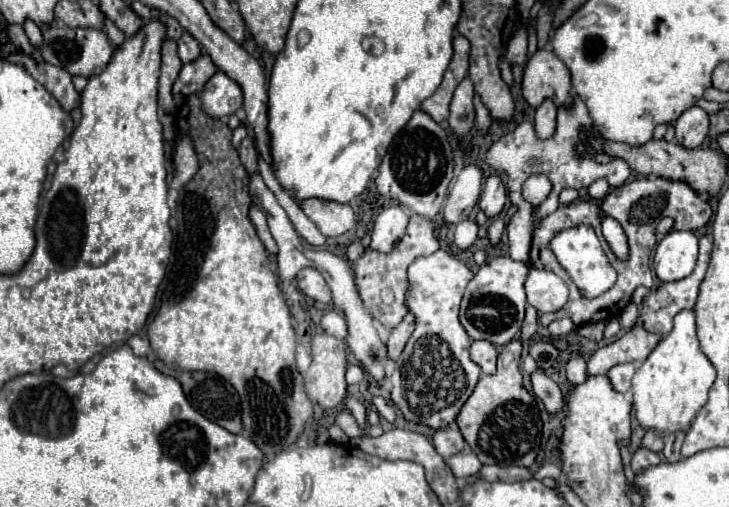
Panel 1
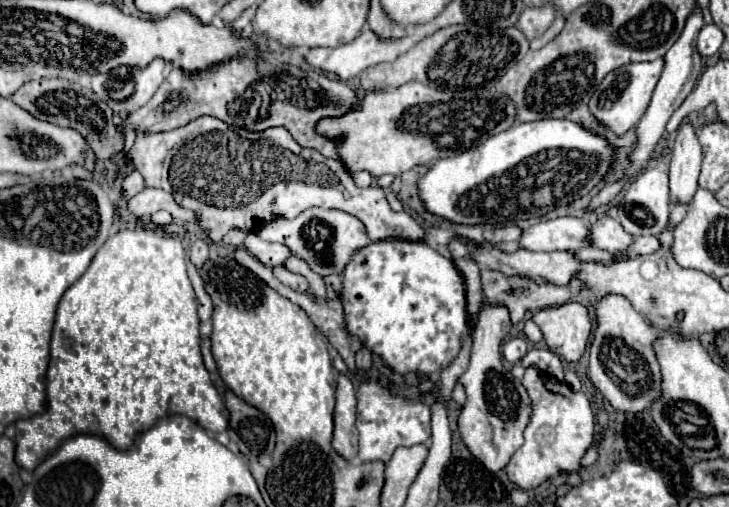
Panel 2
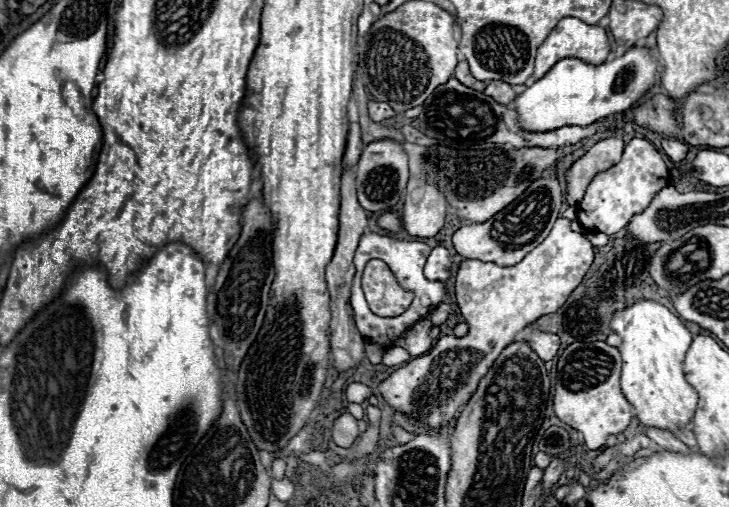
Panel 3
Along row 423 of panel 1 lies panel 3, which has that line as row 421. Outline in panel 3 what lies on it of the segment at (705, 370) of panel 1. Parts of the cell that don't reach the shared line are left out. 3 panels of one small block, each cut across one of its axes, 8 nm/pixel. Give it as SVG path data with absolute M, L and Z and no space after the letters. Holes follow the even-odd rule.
M638 300L630 308L612 316L610 328L622 336L622 392L636 408L636 418L646 428L664 428L672 434L684 430L698 404L696 390L684 380L684 356L692 344L692 334L666 306L652 300Z

